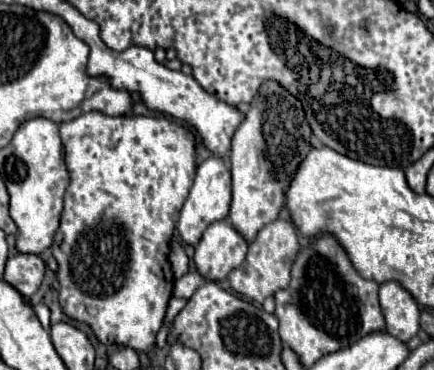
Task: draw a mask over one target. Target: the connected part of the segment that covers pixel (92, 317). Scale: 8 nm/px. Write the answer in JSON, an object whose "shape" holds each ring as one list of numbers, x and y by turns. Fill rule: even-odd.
{"shape":[[90,111,90,113,84,113,80,117,72,119,72,121,60,123,60,137,62,137,62,145,64,145,66,167,68,167,68,173,70,173,70,185,68,185,66,195,64,195,62,221,60,221,60,227,56,231,54,245,52,245,52,255,58,261,60,305,62,305,64,313,68,317,88,323,92,327,94,335,100,339,100,343,104,343,104,345,124,345,124,347,130,347,134,351,150,353,152,347,156,345,156,333,162,327,166,305,168,305,168,301,172,297,172,289,174,289,174,275,172,275,172,267,170,267,170,261,168,261,170,241,174,237,174,229,176,229,176,223,178,223,180,209,182,209,182,205,188,197,188,191,192,187,192,181,194,181,196,137,186,127,172,123,166,117,144,117,144,115,110,117,110,115,100,113,100,111]]}

